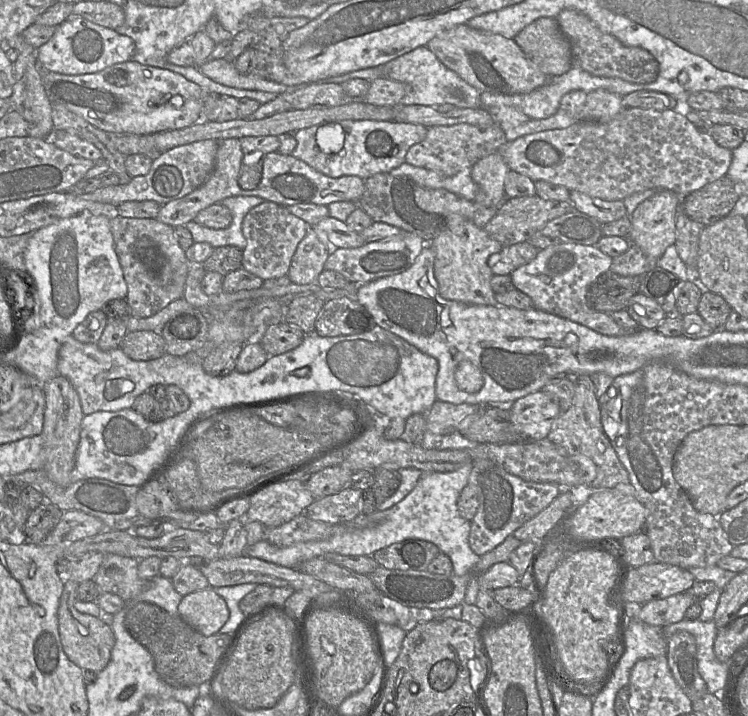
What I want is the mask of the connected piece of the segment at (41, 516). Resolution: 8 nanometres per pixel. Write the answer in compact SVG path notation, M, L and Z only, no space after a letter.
M44 501L32 510L23 529L25 543L43 543L45 538L60 521L62 514L63 511L48 501Z

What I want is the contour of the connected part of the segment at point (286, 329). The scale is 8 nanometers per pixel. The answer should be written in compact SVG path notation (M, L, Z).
M281 321L268 327L260 344L269 356L277 356L301 345L305 337L301 329Z

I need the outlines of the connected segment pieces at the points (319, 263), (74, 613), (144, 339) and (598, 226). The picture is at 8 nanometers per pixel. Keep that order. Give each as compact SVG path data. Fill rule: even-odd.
M310 229L293 255L287 275L290 282L298 285L317 283L331 252L331 246Z
M64 579L63 591L57 612L58 632L64 653L68 659L82 670L102 671L108 664L115 637L111 627L99 618L78 612L74 603L79 583Z
M154 331L127 332L120 348L129 358L137 361L154 360L165 354L164 339Z
M572 209L569 212L549 221L539 230L539 233L552 238L559 238L561 242L590 246L597 244L599 239L603 236L602 223L598 219L576 209Z

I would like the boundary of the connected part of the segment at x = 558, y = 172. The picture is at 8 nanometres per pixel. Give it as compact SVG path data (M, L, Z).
M626 108L605 123L577 121L564 129L528 134L507 141L499 153L510 170L533 181L544 180L605 201L623 200L647 189L667 189L685 197L725 176L732 160L732 150L719 146L708 133L700 132L679 111L640 108Z

